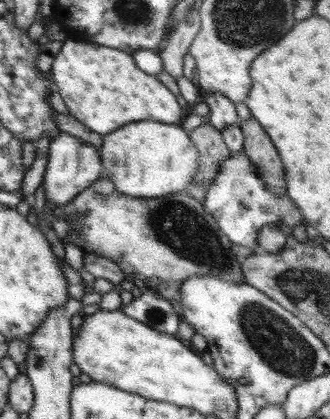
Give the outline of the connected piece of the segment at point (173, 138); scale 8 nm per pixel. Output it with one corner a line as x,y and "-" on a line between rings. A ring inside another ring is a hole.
139,121
104,135
100,154
105,176
119,191
135,198
165,197
184,192
197,173
198,147
189,140
181,125

